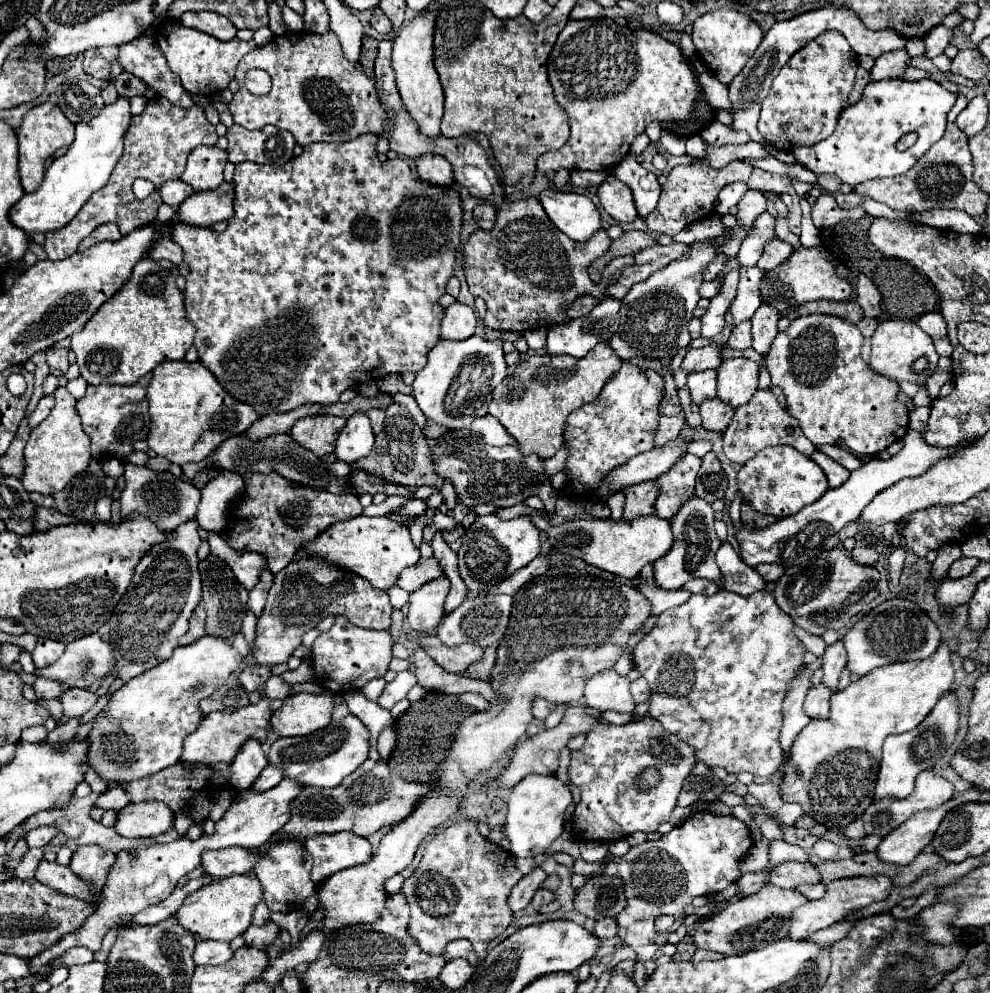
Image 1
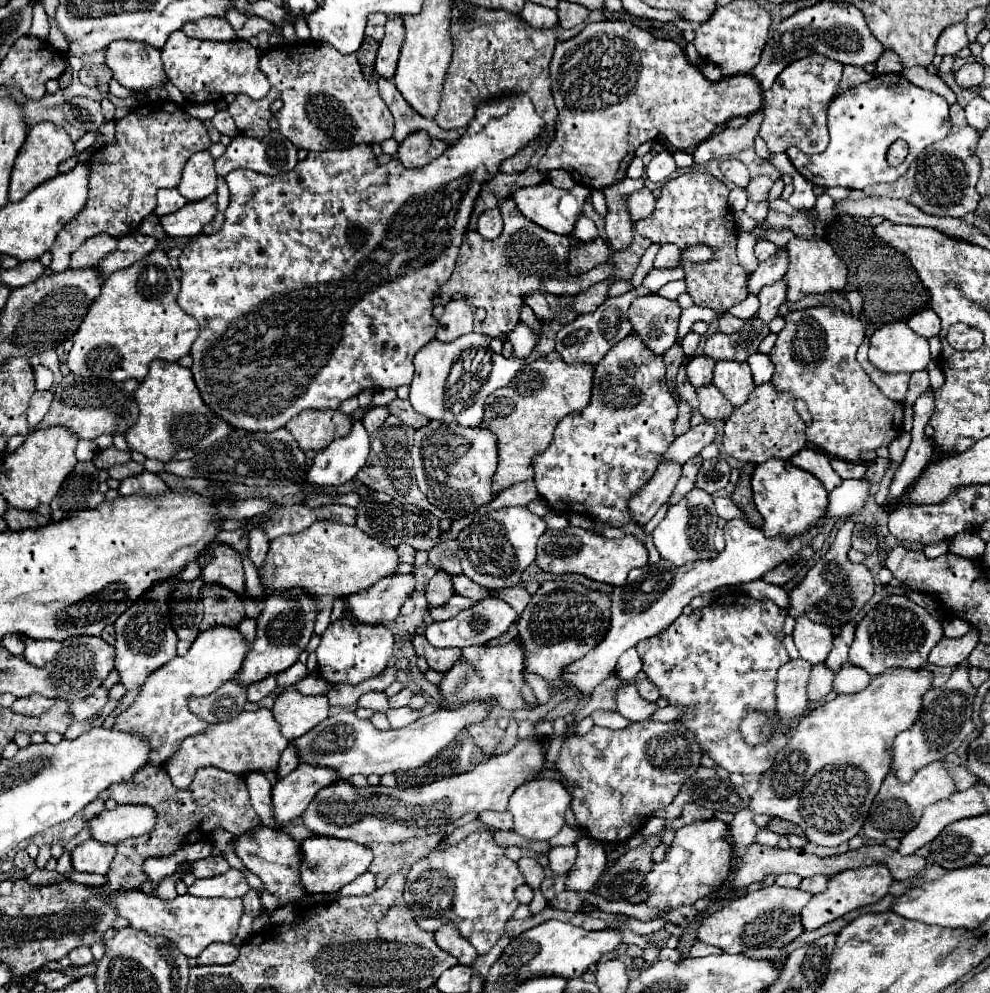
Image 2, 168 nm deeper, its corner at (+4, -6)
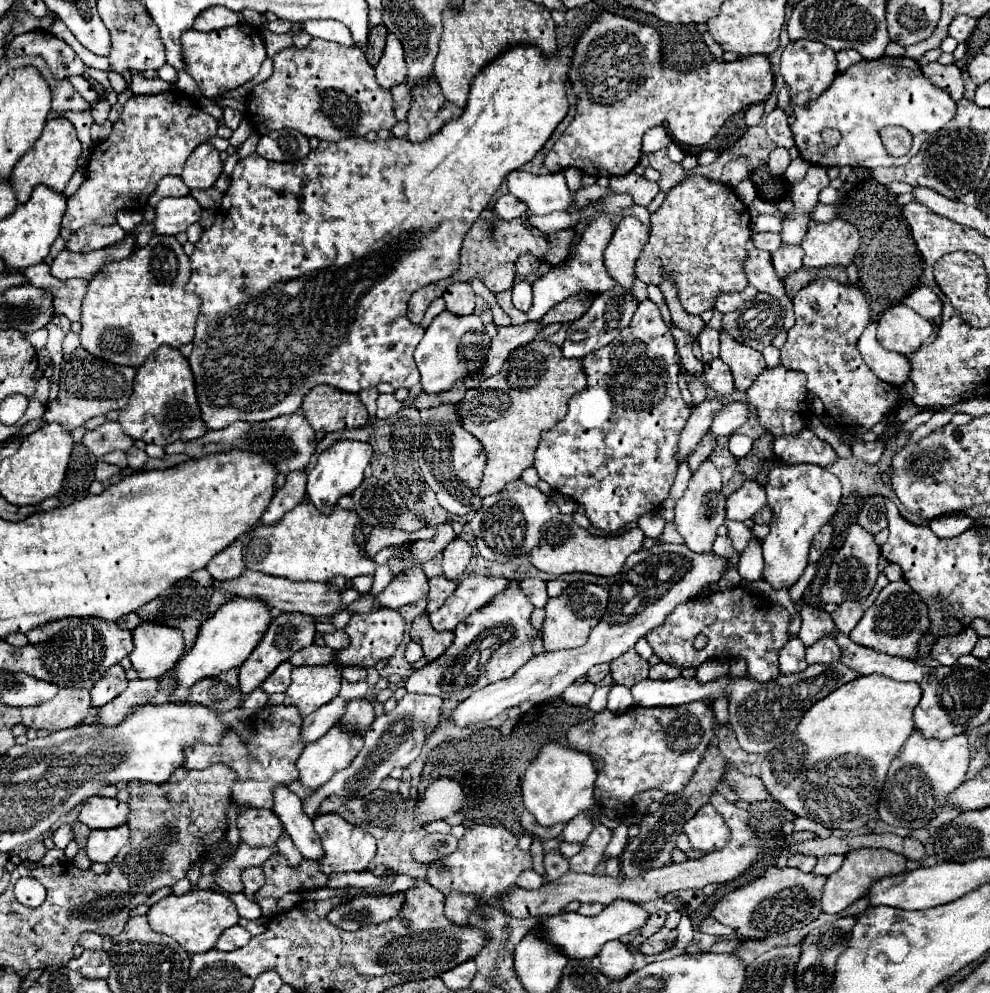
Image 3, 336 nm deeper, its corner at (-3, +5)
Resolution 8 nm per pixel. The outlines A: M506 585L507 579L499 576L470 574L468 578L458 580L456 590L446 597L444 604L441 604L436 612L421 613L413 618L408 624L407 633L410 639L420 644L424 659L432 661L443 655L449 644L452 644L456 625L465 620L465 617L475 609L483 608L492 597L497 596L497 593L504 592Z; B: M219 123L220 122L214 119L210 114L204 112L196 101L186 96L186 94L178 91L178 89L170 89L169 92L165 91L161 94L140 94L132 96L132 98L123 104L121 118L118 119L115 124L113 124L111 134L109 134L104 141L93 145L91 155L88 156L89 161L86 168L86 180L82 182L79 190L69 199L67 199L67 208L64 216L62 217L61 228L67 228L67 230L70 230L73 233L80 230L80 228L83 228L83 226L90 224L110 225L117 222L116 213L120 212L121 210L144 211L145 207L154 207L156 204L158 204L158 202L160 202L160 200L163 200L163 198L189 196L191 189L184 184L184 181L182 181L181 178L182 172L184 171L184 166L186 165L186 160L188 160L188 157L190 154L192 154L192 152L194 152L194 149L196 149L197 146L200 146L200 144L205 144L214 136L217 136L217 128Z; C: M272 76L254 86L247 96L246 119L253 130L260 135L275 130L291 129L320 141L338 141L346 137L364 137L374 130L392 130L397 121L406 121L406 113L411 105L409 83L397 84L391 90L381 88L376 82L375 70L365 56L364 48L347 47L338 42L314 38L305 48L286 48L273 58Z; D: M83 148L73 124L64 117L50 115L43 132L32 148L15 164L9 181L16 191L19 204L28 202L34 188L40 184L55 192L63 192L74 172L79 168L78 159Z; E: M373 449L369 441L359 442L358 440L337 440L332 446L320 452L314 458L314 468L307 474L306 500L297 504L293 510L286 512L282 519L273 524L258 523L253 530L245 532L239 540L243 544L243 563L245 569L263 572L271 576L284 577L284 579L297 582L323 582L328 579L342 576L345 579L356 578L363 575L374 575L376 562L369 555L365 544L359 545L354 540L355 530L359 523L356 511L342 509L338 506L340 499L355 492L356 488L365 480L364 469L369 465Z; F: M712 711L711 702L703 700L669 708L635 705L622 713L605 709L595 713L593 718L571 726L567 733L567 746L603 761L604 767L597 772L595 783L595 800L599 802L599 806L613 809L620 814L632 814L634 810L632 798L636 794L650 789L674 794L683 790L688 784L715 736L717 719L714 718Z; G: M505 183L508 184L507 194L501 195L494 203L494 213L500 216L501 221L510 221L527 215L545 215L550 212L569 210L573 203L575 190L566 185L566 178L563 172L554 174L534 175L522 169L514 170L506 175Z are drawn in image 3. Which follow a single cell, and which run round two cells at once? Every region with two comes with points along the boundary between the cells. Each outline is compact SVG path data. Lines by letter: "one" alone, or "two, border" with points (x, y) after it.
A: two, border (429, 613), (429, 622), (435, 629), (452, 631)
B: two, border (180, 176), (165, 175), (148, 196), (146, 203), (148, 205)
C: two, border (390, 90), (392, 111), (396, 121)
D: one
E: two, border (306, 500), (325, 514), (329, 514), (337, 505)
F: one
G: two, border (508, 193), (518, 197), (527, 206), (529, 212)

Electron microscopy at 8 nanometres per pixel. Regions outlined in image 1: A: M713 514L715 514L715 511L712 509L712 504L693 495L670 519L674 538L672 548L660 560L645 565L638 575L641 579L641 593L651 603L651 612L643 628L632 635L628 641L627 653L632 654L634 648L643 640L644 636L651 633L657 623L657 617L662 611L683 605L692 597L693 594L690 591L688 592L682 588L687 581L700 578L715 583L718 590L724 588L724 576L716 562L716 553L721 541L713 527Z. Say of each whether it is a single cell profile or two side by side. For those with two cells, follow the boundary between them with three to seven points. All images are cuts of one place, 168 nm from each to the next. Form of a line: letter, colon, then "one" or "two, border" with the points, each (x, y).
A: two, border (654, 562), (653, 579), (660, 588), (664, 590), (682, 588)

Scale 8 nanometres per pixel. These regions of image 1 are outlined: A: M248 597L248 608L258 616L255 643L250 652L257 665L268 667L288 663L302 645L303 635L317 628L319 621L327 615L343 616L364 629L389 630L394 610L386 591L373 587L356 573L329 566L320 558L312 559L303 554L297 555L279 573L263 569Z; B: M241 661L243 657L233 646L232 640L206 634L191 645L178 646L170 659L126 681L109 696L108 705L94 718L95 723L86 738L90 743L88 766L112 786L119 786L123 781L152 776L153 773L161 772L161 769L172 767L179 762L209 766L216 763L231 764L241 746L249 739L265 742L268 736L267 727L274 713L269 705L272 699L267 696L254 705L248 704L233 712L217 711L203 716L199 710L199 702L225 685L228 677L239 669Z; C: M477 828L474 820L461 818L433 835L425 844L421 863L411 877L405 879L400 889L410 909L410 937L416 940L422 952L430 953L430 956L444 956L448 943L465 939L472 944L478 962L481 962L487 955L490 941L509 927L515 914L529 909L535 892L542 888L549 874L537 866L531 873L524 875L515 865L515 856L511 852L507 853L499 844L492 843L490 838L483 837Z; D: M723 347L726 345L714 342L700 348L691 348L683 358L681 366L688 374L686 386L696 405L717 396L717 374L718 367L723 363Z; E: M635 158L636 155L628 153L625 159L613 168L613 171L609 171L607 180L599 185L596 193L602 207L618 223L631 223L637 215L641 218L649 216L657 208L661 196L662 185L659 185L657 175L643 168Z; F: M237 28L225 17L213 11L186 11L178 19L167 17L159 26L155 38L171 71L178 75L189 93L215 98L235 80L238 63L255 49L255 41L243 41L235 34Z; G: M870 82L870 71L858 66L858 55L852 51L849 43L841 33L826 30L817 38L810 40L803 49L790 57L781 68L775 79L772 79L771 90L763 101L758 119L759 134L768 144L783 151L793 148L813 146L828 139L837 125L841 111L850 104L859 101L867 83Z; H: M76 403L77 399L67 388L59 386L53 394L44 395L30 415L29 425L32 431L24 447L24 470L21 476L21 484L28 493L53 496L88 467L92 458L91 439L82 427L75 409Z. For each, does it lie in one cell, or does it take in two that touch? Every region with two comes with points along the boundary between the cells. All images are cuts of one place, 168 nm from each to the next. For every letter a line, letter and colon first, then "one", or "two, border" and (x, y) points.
A: two, border (274, 574), (272, 585), (268, 590), (260, 616)
B: two, border (204, 716), (196, 728), (183, 740), (182, 752), (179, 757), (180, 761)
C: two, border (524, 875), (512, 887), (507, 897), (508, 906), (516, 913)
D: two, border (717, 370), (705, 368), (688, 374)
E: two, border (613, 171), (630, 190), (638, 214)
F: two, border (178, 19), (184, 26), (206, 32), (220, 40), (229, 40), (235, 37)
G: two, border (858, 66), (847, 97), (850, 103)
H: two, border (53, 393), (54, 404), (50, 413), (32, 428)

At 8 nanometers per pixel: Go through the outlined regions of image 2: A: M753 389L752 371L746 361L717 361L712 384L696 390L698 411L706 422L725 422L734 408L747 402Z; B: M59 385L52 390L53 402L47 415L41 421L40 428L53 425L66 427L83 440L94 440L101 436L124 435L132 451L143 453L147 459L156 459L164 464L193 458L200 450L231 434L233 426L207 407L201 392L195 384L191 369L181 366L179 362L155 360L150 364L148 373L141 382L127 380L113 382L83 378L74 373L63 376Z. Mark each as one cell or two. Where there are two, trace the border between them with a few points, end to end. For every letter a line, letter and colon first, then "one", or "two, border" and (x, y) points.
A: two, border (711, 384), (722, 395), (734, 407)
B: two, border (140, 382), (134, 392), (134, 398), (138, 406), (138, 417), (136, 423), (125, 435)

